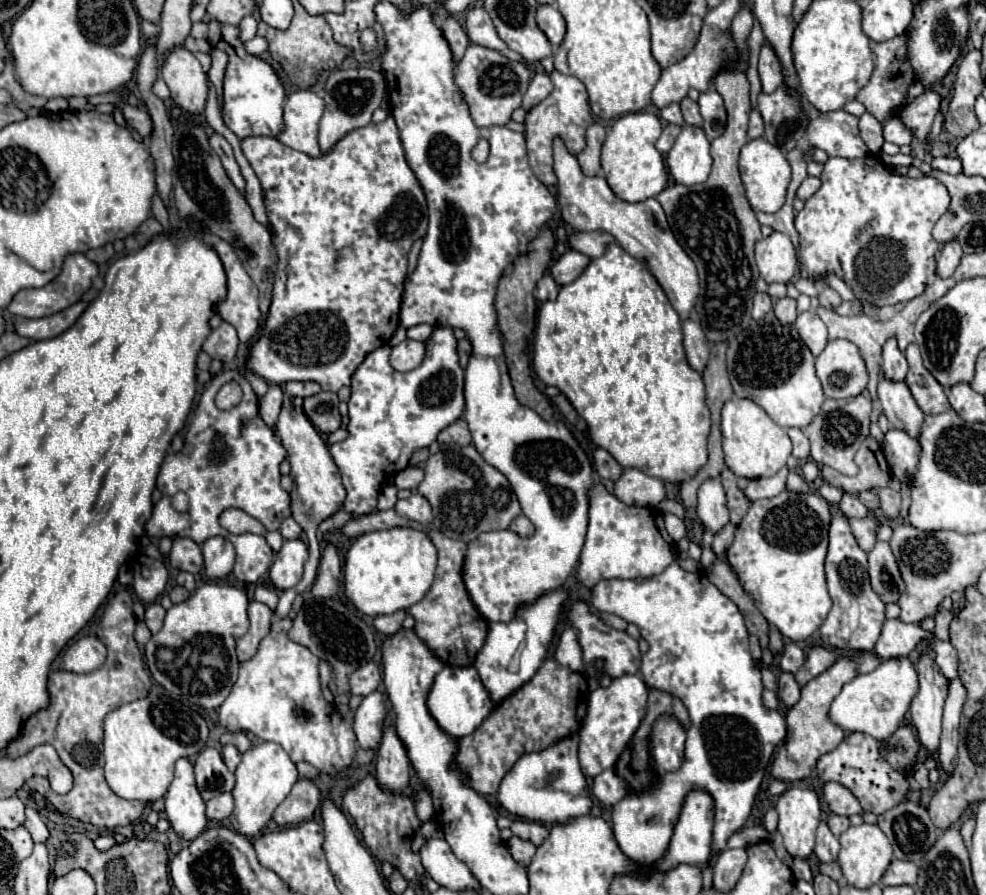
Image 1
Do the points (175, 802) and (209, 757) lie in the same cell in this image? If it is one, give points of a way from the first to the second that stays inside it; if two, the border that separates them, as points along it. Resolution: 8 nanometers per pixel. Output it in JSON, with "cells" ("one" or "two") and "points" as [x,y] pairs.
{"cells":"two","points":[[192,758],[196,786],[200,791],[200,796],[202,796],[202,798],[205,801]]}

